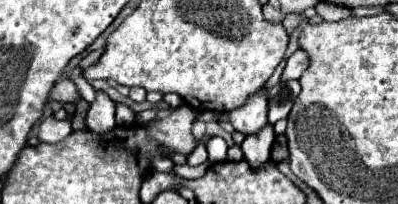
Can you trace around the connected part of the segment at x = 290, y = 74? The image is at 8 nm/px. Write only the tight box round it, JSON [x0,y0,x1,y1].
[282,49,308,81]

